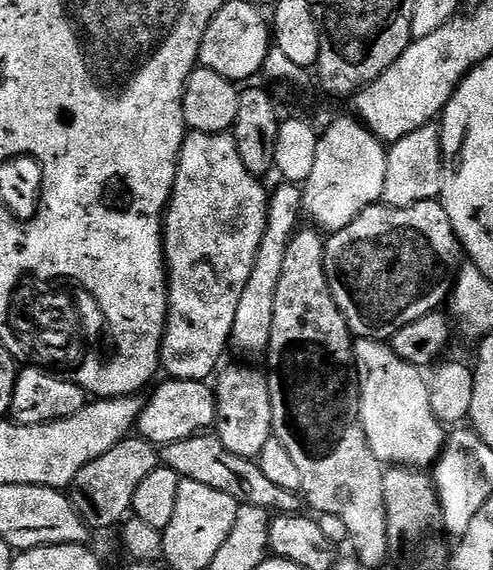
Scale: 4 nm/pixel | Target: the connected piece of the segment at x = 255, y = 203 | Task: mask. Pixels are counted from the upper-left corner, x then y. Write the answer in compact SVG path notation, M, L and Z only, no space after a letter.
M190 132L183 141L178 155L176 182L162 221L168 310L160 345L160 368L169 379L209 381L219 371L222 355L231 347L230 335L240 294L250 278L265 232L269 199L268 188L262 183L259 177L252 175L248 166L244 166L230 132Z

